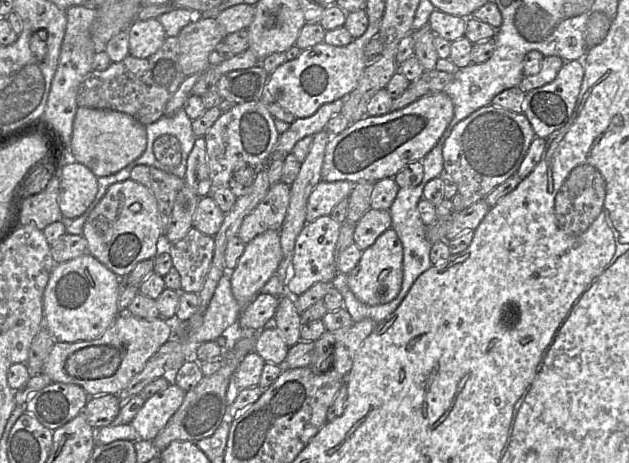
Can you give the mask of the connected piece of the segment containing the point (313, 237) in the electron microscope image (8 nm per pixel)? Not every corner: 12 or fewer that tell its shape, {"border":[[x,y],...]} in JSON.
{"border":[[330,215],[299,233],[286,292],[303,294],[338,273],[341,224]]}

